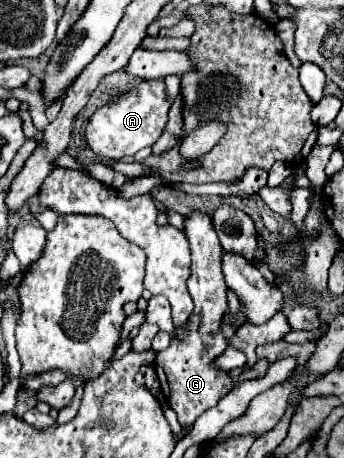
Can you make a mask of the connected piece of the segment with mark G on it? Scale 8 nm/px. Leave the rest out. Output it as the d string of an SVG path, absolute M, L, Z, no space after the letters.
M194 210L192 214L184 216L184 234L190 242L192 250L192 268L188 278L188 292L194 300L194 316L190 318L186 328L178 328L178 340L156 354L156 374L162 384L162 392L168 404L178 414L178 422L194 424L194 420L206 412L208 408L216 406L222 396L226 396L234 382L228 378L226 372L220 372L214 366L214 360L226 350L228 340L220 328L220 320L228 308L226 302L226 282L220 270L220 256L222 246L218 244L218 236L214 232L212 220L208 214Z

